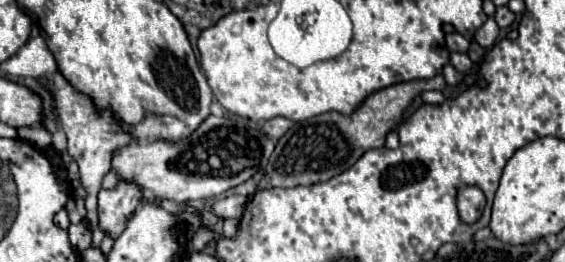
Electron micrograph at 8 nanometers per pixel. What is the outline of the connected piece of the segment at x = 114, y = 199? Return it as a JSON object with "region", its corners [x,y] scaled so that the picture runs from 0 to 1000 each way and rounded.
{"region":[[[209,691],[209,714],[198,729],[181,721],[173,737],[173,866],[198,912],[205,912],[237,798],[248,782],[251,729],[227,691]]]}

